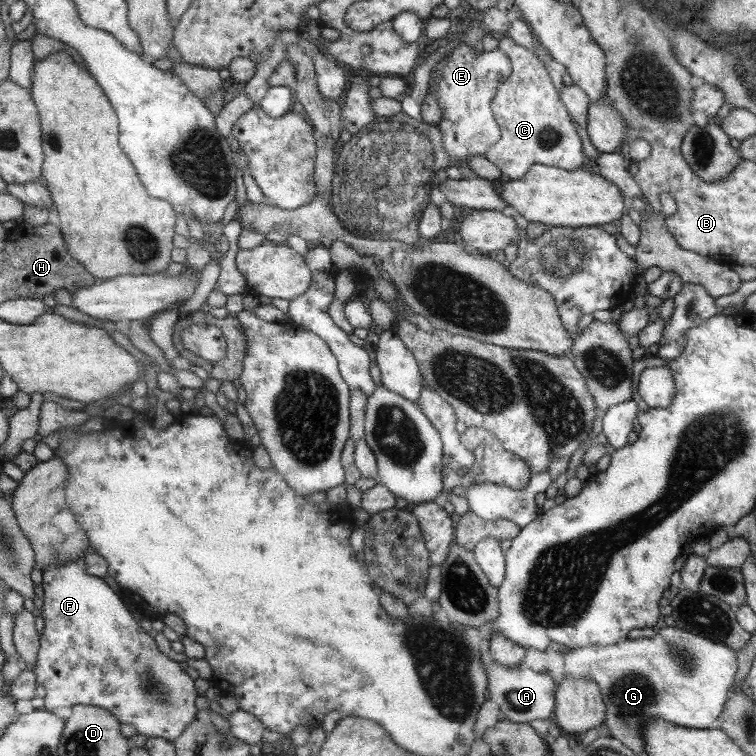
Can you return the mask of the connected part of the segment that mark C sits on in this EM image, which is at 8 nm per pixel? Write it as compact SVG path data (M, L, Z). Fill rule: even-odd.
M508 37L498 38L498 49L508 56L511 70L519 76L521 72L521 84L505 84L505 90L499 90L499 98L495 100L495 110L492 110L494 119L500 128L500 140L491 148L488 148L483 156L500 169L507 178L511 180L521 178L532 164L553 165L554 167L565 169L566 171L576 170L583 162L583 150L581 150L581 140L571 124L571 117L567 114L565 106L561 105L561 100L557 98L557 90L553 88L547 70L541 66L542 62L529 50L523 50L521 45Z

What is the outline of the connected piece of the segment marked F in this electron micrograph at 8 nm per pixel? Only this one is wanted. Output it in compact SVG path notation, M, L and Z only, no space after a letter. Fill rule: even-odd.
M77 557L76 562L65 562L61 566L47 566L42 577L43 605L39 615L44 620L44 627L38 636L39 646L32 671L36 684L45 689L44 710L51 713L56 708L95 706L117 717L121 724L131 724L136 734L174 741L195 719L197 708L193 706L193 700L197 698L197 692L193 680L181 672L178 662L163 656L155 648L151 636L137 626L121 598L103 584L103 579L85 574L83 558Z

